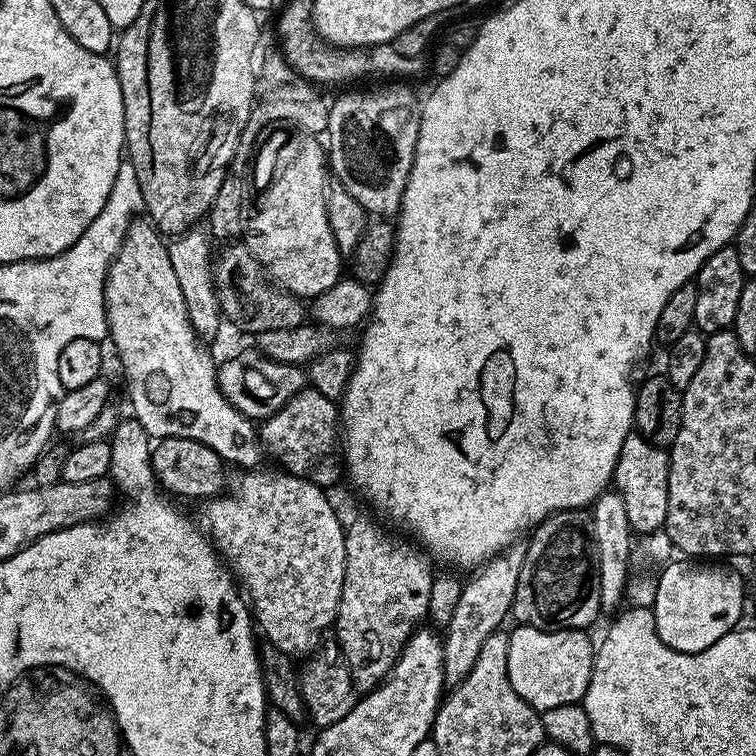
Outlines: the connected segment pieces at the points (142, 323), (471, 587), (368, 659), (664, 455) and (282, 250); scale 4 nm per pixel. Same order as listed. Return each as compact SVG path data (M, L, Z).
M137 218L128 227L126 238L122 242L118 254L113 258L111 266L108 267L106 282L104 283L104 309L108 315L108 336L110 341L112 340L113 346L116 347L117 354L120 355L120 362L124 366L124 376L128 379L128 400L132 403L131 415L140 423L142 430L146 430L148 437L156 442L171 436L174 438L194 438L198 442L213 448L229 465L237 464L240 470L255 469L259 465L256 463L259 462L260 456L262 457L262 445L257 425L249 420L247 416L243 416L222 394L222 390L218 386L218 378L216 377L217 361L215 359L212 361L211 354L204 349L205 341L196 335L194 326L186 314L186 298L182 298L182 286L178 286L178 277L174 274L174 266L170 266L168 244L165 237L161 235L151 220Z
M514 543L475 569L469 575L472 576L469 580L463 581L464 589L458 598L458 607L454 609L454 618L450 618L442 636L445 685L455 686L463 682L466 674L474 670L474 662L478 662L478 654L486 638L497 632L504 619L509 619L514 594L518 590L518 574L522 574L522 562L526 562L527 549L527 543Z
M356 520L347 525L344 533L346 574L336 611L334 639L348 664L352 685L360 694L374 691L388 677L409 636L425 623L434 575L433 561L419 547L396 544L383 528L385 525L380 524Z
M629 434L626 442L622 442L622 450L618 454L612 478L615 491L620 492L622 502L626 502L626 515L630 518L633 533L647 534L661 531L666 518L670 482L668 452L659 448L657 444L651 444L645 436Z
M297 131L289 135L288 141L281 148L279 167L272 184L259 193L260 205L256 208L256 217L250 219L243 233L243 243L258 258L264 271L285 292L297 298L315 298L321 296L330 286L342 279L340 263L342 257L334 240L328 217L328 190L330 187L330 165L325 145L309 132Z

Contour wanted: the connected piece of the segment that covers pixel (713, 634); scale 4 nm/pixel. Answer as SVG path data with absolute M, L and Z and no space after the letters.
M676 558L671 562L665 563L663 567L661 567L664 569L661 570L660 574L658 573L657 598L652 604L651 609L654 616L654 622L657 626L658 636L671 650L682 652L701 652L710 646L714 646L714 642L721 640L726 633L732 631L733 628L737 627L737 625L741 623L740 615L744 612L744 580L738 573L735 572L734 569L727 568L724 564L727 563L713 562L708 558Z

